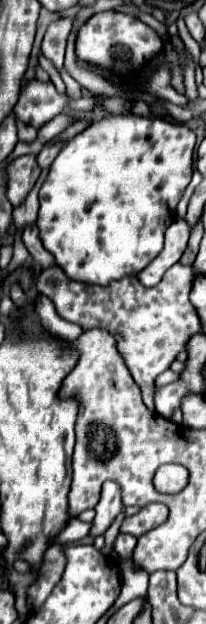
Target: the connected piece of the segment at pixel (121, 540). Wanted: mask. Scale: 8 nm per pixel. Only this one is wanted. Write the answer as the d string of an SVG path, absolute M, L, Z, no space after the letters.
M119 534L117 542L115 542L115 550L121 554L121 558L131 558L133 550L135 550L137 538L131 534Z

